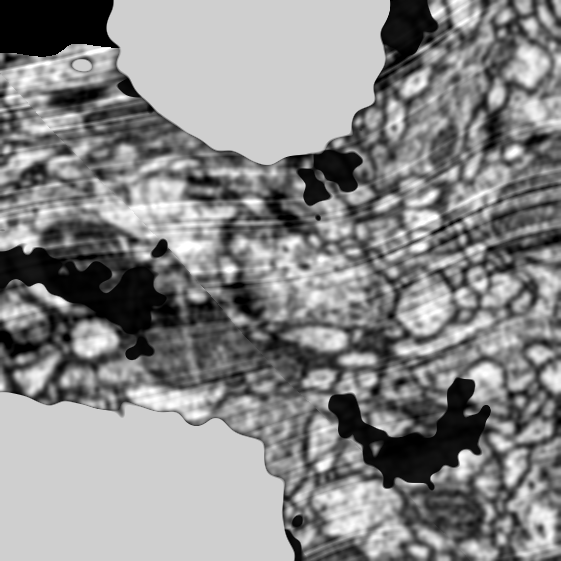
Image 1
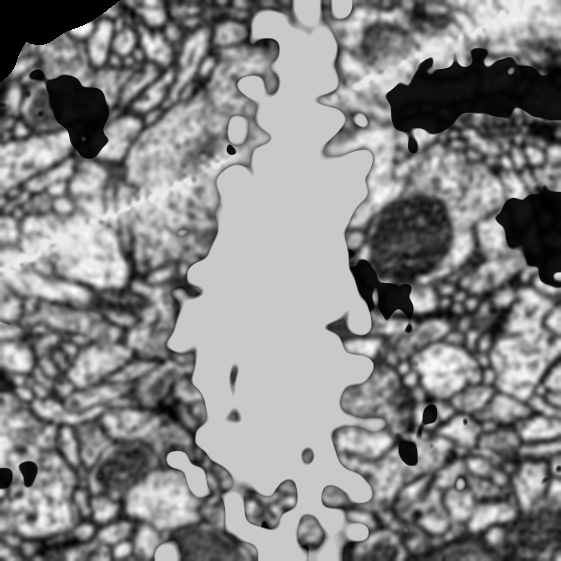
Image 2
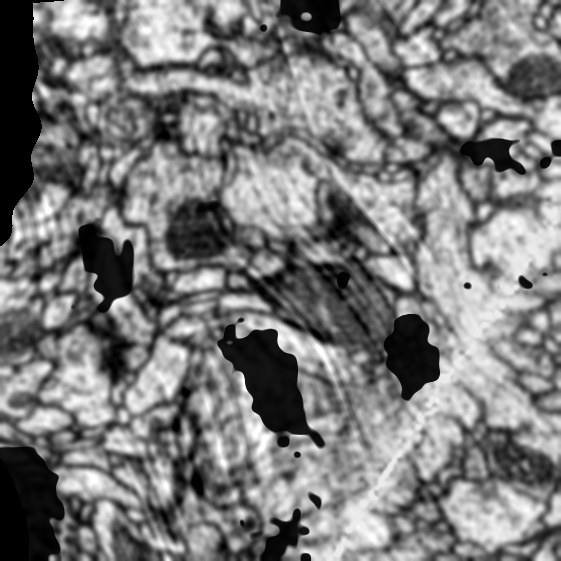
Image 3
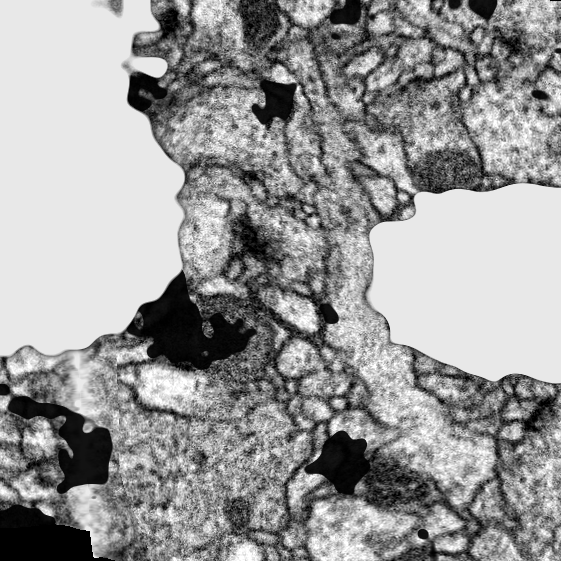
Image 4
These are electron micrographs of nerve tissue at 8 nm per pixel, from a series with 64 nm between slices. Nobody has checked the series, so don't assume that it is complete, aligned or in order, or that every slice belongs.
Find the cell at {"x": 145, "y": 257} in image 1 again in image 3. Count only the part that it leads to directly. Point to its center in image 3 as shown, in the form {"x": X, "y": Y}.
{"x": 251, "y": 237}

